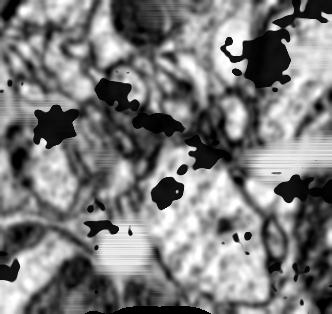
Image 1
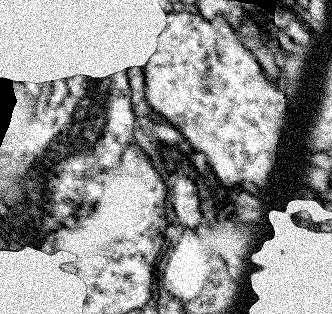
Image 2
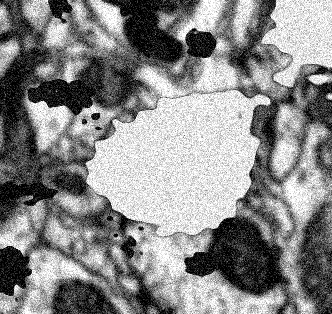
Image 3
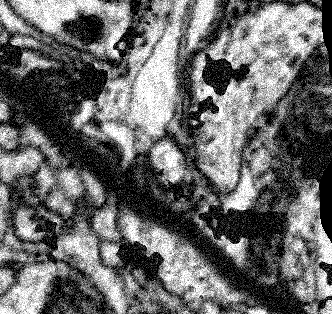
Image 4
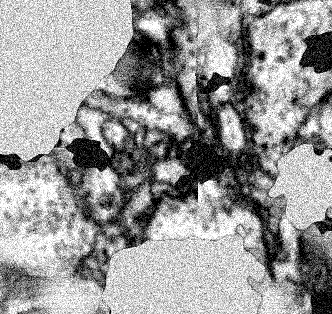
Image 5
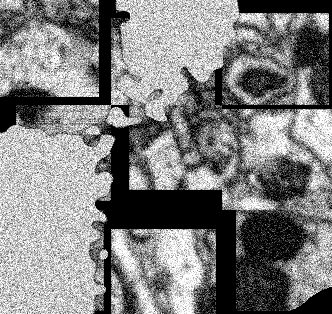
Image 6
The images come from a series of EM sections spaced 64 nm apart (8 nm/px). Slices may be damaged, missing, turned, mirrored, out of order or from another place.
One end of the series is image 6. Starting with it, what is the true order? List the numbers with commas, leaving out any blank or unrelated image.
6, 3, 4, 1, 2, 5

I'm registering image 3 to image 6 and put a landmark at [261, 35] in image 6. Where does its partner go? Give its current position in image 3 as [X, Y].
[46, 225]

